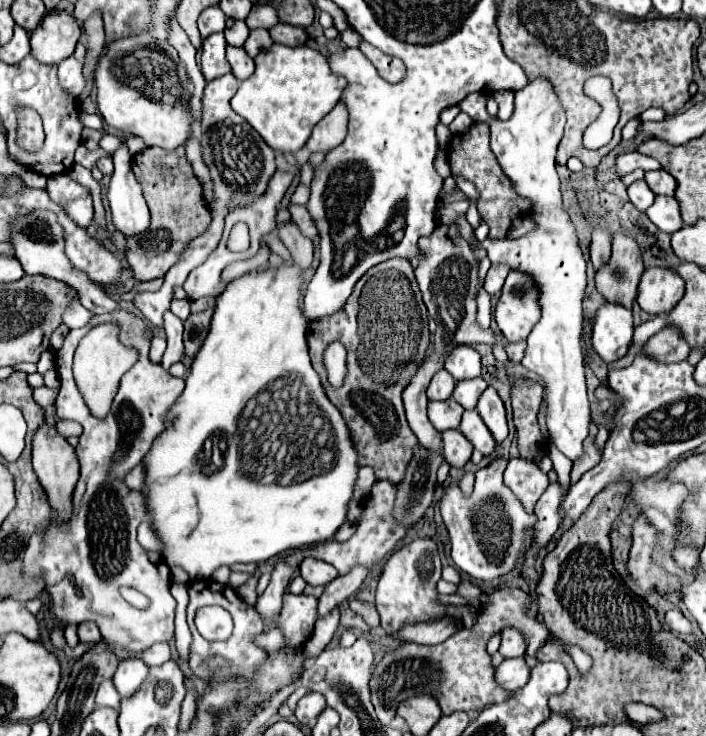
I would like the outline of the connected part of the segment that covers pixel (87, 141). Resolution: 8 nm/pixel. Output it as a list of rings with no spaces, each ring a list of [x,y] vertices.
[[[83,129],[83,133],[81,133],[81,143],[89,149],[89,151],[93,151],[93,149],[97,149],[99,147],[99,141],[101,141],[101,137],[105,135],[105,131],[101,129],[101,131],[93,131],[93,129]]]

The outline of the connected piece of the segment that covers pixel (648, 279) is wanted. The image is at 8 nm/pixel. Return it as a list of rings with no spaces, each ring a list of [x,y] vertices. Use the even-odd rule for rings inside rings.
[[[651,267],[641,275],[637,303],[651,315],[669,313],[685,293],[685,281],[671,269]]]

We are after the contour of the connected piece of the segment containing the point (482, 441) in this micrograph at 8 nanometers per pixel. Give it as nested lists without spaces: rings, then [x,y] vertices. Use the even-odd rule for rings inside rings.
[[[475,409],[463,413],[459,429],[471,441],[473,449],[477,449],[483,457],[487,457],[487,455],[491,455],[495,451],[495,441],[491,441],[491,433],[483,425],[483,419],[479,417],[479,413]]]

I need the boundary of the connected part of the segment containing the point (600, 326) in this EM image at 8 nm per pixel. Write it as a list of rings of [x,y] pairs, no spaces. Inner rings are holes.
[[[605,303],[593,317],[593,349],[605,361],[621,359],[633,337],[633,315],[615,303]]]

